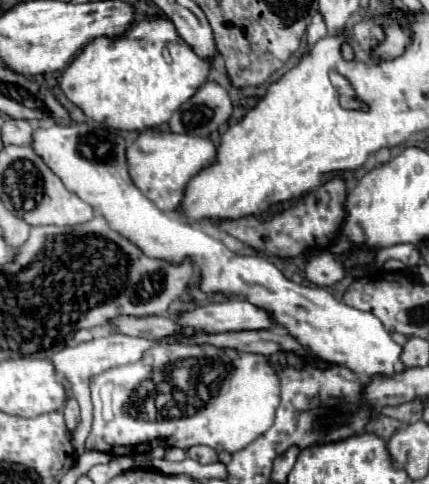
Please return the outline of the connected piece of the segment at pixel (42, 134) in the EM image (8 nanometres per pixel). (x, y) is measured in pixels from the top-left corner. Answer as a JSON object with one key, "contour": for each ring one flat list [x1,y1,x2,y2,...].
{"contour":[[72,122,68,126,54,124,50,128,40,128,34,132,34,150,36,154,48,164,48,168,64,182,64,186,78,194,84,202,88,202,94,212,102,214,106,222,110,224,112,230,128,238,132,244,136,244,146,256,150,258,162,258,168,260,170,264,180,264,184,258,192,260,192,264,200,266,200,290,202,292,218,292,222,296,244,296,250,304,256,304,258,308,264,308,272,316,272,322,282,326,290,336,294,336,302,346,308,346,318,358,332,362,336,366,346,366,356,374,394,374,396,372,396,362,400,360,402,346,398,346,392,338,390,332,384,330,382,322,370,314,356,310,342,300,336,300,328,290,320,286,306,286,306,284,296,284,288,280,272,262,268,262,262,256,240,256,236,252,230,252,223,243,225,237,224,230,216,222,202,221,190,224,185,221,185,217,176,212,162,212,148,200,132,182,128,174,128,162,126,162,126,140,110,130,96,130,96,128,108,128,108,126,92,126,86,122]]}

